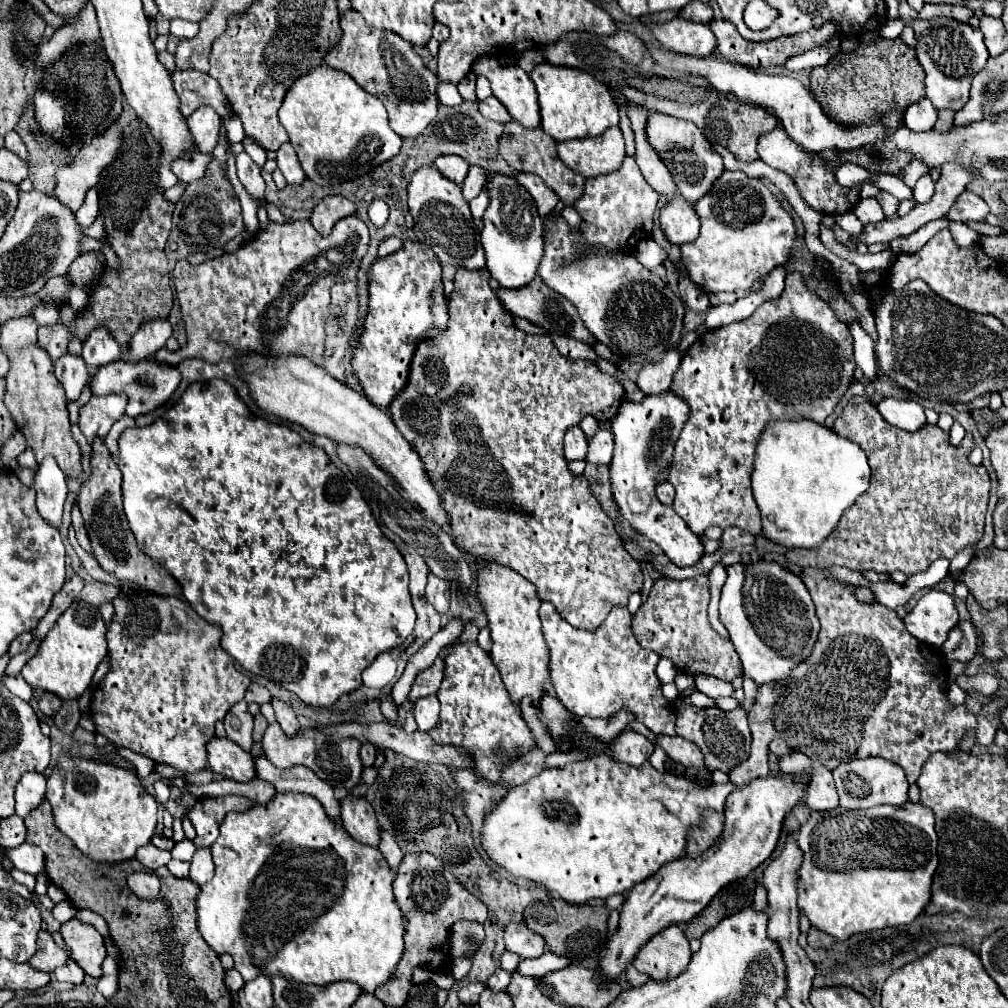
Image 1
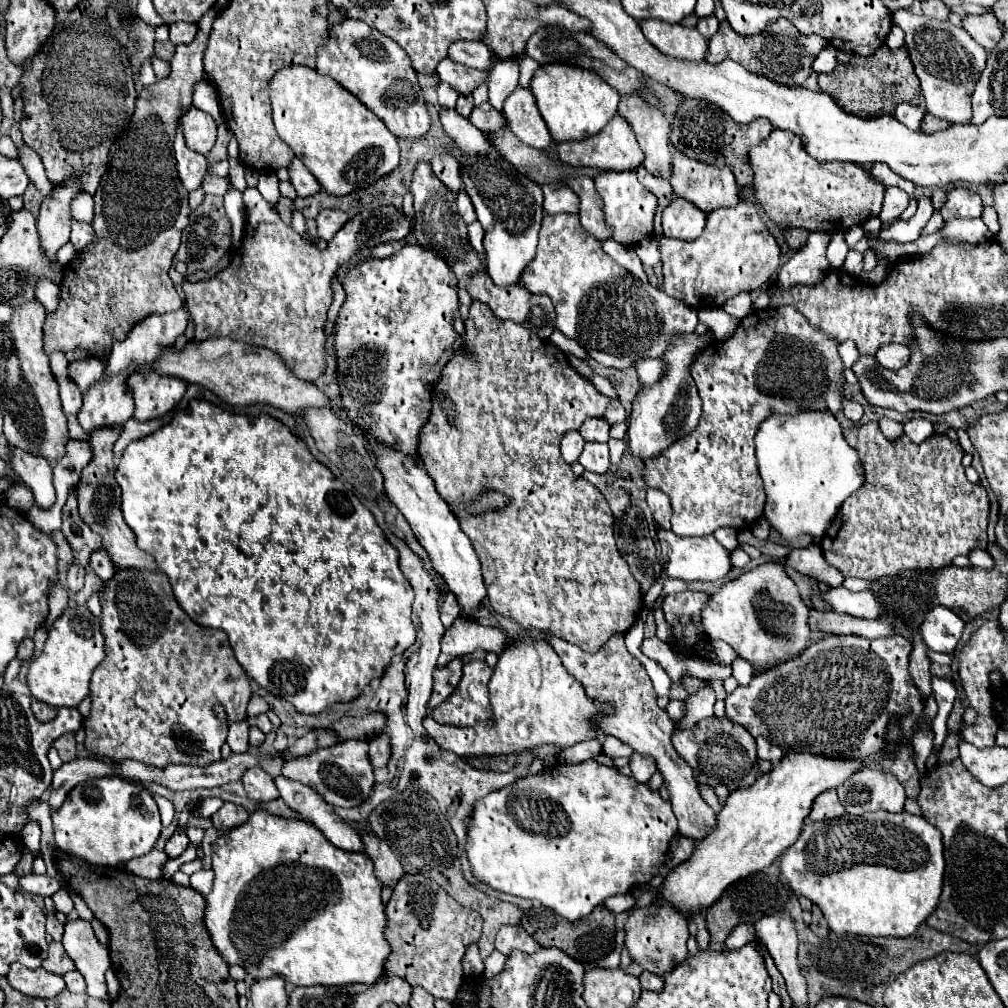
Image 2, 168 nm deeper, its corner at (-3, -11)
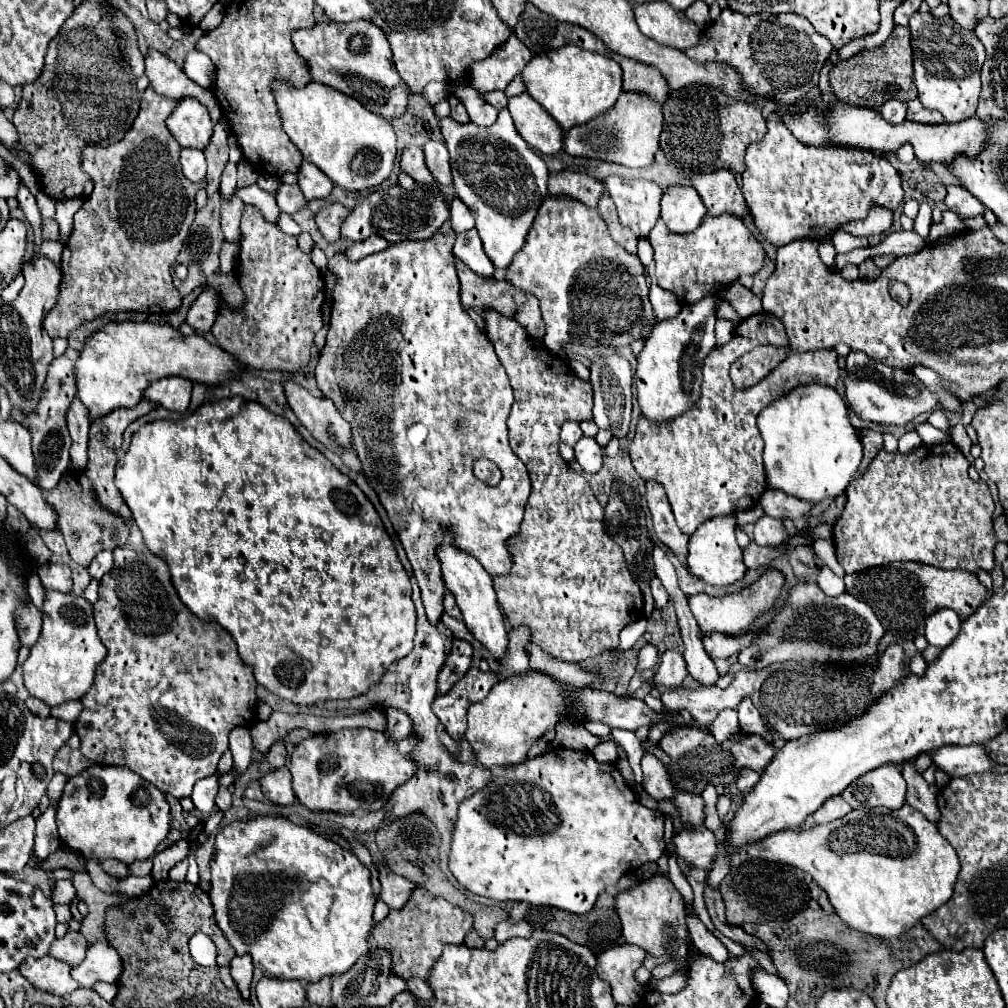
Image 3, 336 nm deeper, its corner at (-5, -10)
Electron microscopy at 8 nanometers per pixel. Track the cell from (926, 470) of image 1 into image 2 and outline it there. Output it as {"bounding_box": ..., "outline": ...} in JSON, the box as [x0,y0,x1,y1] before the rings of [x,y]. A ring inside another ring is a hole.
{"bounding_box":[822,421,990,579],"outline":[[[876,421],[848,427],[844,429],[844,437],[862,457],[866,483],[844,501],[840,513],[834,517],[822,539],[822,553],[828,565],[838,567],[844,577],[880,579],[902,573],[904,569],[940,569],[950,565],[958,555],[968,555],[972,549],[988,547],[986,525],[990,501],[982,485],[972,485],[966,479],[960,463],[964,457],[960,443],[938,433],[918,445],[908,441],[906,435],[896,441],[888,441]]]}

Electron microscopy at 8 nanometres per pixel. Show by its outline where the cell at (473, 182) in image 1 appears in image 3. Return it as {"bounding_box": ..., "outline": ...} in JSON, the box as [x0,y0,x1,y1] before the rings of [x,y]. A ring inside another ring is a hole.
{"bounding_box":[450,198,474,234],"outline":[[[454,198],[452,204],[450,204],[450,228],[456,234],[474,228],[474,216],[472,216],[472,212],[458,198]]]}

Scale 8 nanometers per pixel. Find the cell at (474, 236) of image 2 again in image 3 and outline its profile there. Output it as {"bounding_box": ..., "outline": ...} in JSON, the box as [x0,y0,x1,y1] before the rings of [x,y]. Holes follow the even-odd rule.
{"bounding_box":[454,230,494,278],"outline":[[[466,230],[456,236],[454,244],[454,256],[462,260],[472,272],[476,272],[482,278],[494,278],[494,264],[490,264],[490,258],[482,250],[482,240],[476,230]]]}

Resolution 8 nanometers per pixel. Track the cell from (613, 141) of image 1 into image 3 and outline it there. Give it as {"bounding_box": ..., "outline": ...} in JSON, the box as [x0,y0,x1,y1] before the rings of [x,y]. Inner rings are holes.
{"bounding_box":[564,92,662,168],"outline":[[[622,92],[610,112],[570,128],[564,136],[564,150],[570,156],[616,162],[628,168],[644,168],[654,162],[662,120],[662,104],[654,104],[654,100],[650,100],[650,96],[642,96],[642,92]]]}

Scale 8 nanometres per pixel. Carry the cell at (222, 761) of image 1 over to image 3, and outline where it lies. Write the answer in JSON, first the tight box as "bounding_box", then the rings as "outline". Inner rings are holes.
{"bounding_box":[262,766,294,806],"outline":[[[284,766],[280,770],[268,772],[262,780],[262,792],[268,800],[280,806],[288,806],[294,802],[294,790],[292,790],[292,776],[290,770]]]}

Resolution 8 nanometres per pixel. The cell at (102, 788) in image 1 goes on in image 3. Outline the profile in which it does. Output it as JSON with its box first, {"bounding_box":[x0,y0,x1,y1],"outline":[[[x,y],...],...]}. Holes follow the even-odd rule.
{"bounding_box":[56,764,170,864],"outline":[[[92,764],[84,772],[66,780],[56,812],[56,824],[64,846],[80,852],[84,858],[116,858],[124,864],[132,864],[134,860],[146,860],[154,856],[156,846],[170,832],[170,820],[170,804],[164,792],[154,788],[154,784],[142,780],[142,776],[138,776],[136,772],[130,772],[130,768],[102,764]]]}

